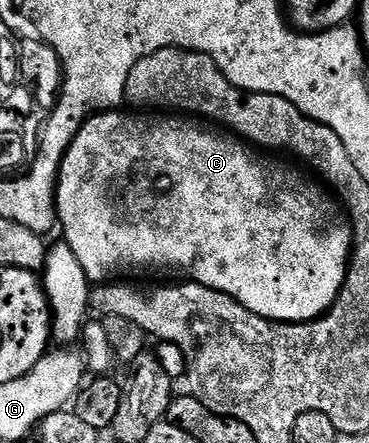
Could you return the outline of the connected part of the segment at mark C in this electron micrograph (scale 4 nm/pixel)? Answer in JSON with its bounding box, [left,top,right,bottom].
[56,111,352,323]

